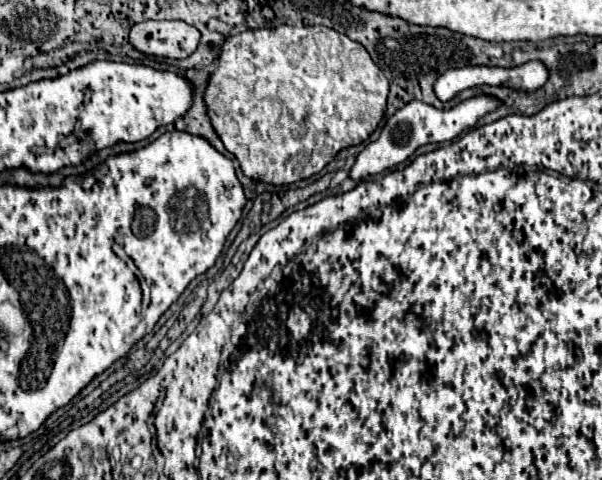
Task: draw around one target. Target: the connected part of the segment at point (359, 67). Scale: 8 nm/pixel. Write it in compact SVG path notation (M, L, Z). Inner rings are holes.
M281 24L277 28L255 28L255 30L245 30L245 32L239 32L235 36L229 36L223 42L221 52L215 60L215 70L209 76L209 84L207 84L205 94L203 94L203 102L205 102L207 116L211 120L213 130L217 132L221 142L225 144L231 158L239 164L241 172L251 180L283 186L283 184L301 182L301 180L307 180L307 178L319 174L341 150L345 150L349 146L357 146L363 140L367 140L385 116L387 96L389 96L389 80L379 70L379 66L371 60L365 46L361 46L359 42L351 40L349 36L339 34L339 32L335 32L331 28L325 28L325 26L289 26L289 24Z

